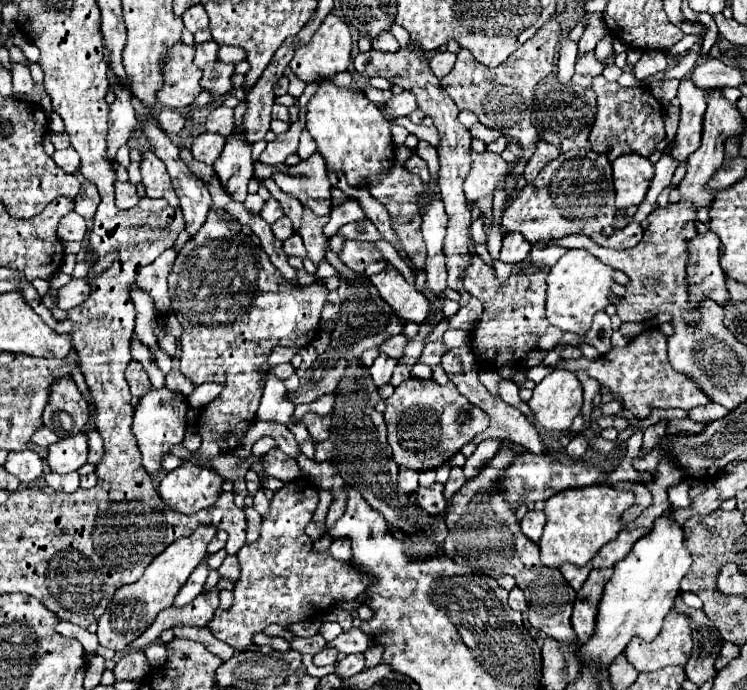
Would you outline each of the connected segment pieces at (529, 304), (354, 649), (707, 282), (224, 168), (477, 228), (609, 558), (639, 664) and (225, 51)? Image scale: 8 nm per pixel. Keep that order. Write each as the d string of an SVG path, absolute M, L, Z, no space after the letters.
M476 253L472 255L470 267L464 275L464 289L474 295L484 305L482 319L478 321L476 329L470 337L472 355L476 357L476 365L480 369L500 369L504 365L520 365L522 359L526 359L532 351L550 351L556 345L580 345L588 343L600 351L600 355L606 355L610 347L610 335L612 325L606 311L596 313L596 323L588 331L588 335L572 335L566 331L560 331L558 327L552 327L544 315L544 295L546 295L546 277L550 267L536 267L528 263L522 271L514 269L512 275L506 279L504 285L500 285L496 271L492 265L484 263L482 257Z
M352 627L348 633L338 635L332 643L328 643L330 647L336 647L340 653L364 653L370 647L370 639L368 635L364 635L362 629Z
M710 231L706 235L696 235L688 243L688 283L692 289L692 305L698 303L702 293L720 305L730 299L726 275L718 263L718 249L720 239Z
M240 101L234 107L234 131L230 137L226 137L226 145L222 155L216 159L214 163L214 171L220 179L220 183L224 185L224 189L236 199L236 201L244 201L248 191L248 181L252 179L252 145L244 143L244 135L240 135L240 131L244 131L244 111L248 109L248 101Z
M480 214L479 218L472 222L471 234L475 243L486 245L487 235L484 233L483 223L483 215Z
M624 529L624 531L620 531L620 535L618 535L612 543L606 543L606 545L596 553L596 557L592 559L592 567L594 567L594 569L614 567L616 561L624 559L624 557L630 553L634 541L640 539L640 537L646 535L646 533L648 533L648 529L632 529L632 531Z
M672 609L664 619L662 631L652 643L632 639L624 655L642 673L658 671L668 665L686 665L690 651L692 651L690 615Z
M222 45L218 49L218 59L224 61L224 63L236 63L236 61L242 61L246 59L246 51L240 49L240 47L230 47L230 45Z

